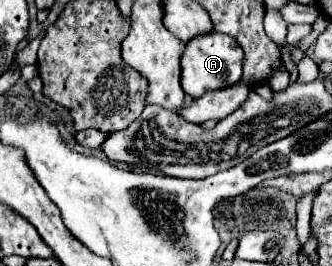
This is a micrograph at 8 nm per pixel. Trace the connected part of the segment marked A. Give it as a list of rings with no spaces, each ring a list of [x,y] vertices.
[[[211,32],[187,42],[185,54],[181,58],[181,86],[191,98],[199,98],[211,90],[223,90],[235,86],[243,76],[243,50],[235,38],[219,32]]]

